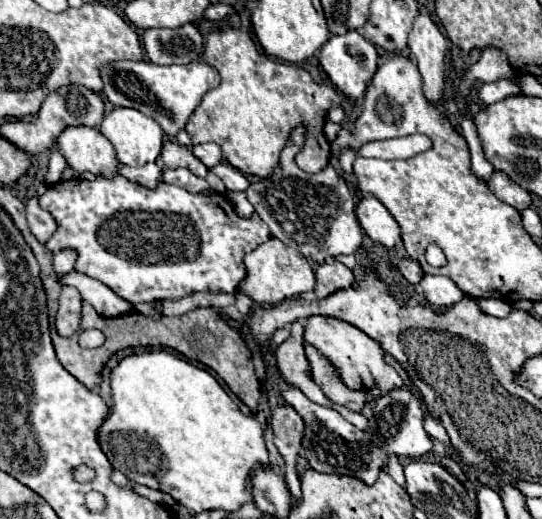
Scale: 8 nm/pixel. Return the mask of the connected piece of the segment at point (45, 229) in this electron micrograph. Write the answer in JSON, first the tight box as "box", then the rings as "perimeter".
{"box":[25,183,57,243],"perimeter":[[[41,183],[41,185],[35,189],[35,193],[27,199],[27,205],[25,205],[25,207],[27,207],[29,229],[31,229],[31,233],[37,237],[39,243],[47,243],[47,241],[51,239],[51,235],[55,233],[55,227],[57,227],[53,215],[51,215],[49,211],[41,209],[41,205],[39,205],[39,197],[43,195],[43,191],[47,191],[47,185],[45,185],[45,183]]]}

